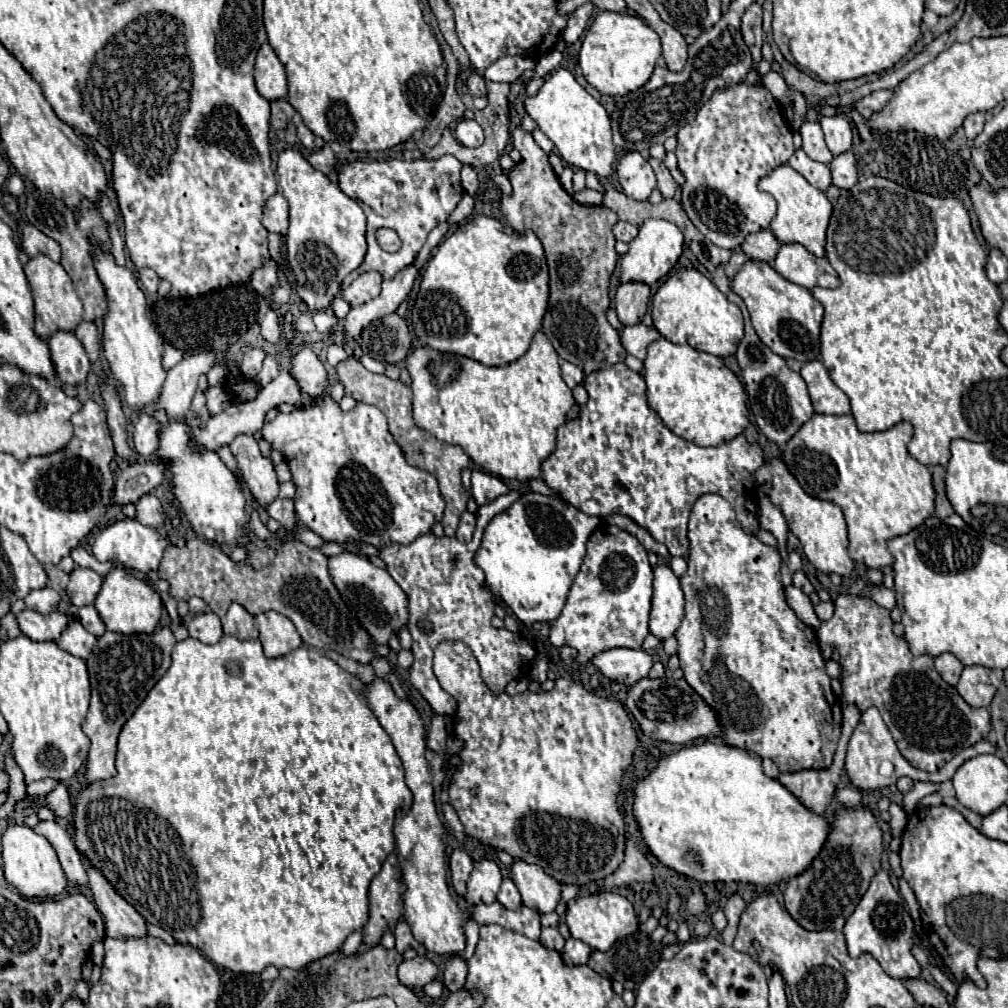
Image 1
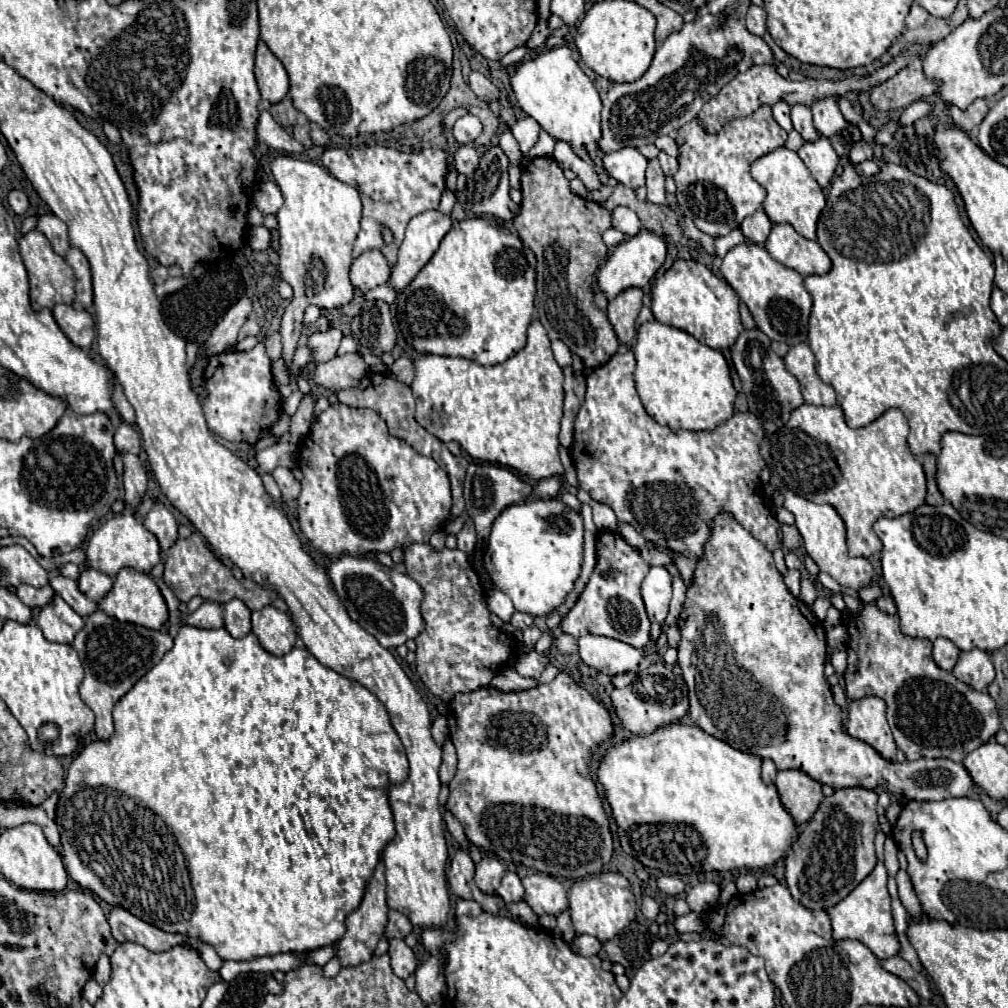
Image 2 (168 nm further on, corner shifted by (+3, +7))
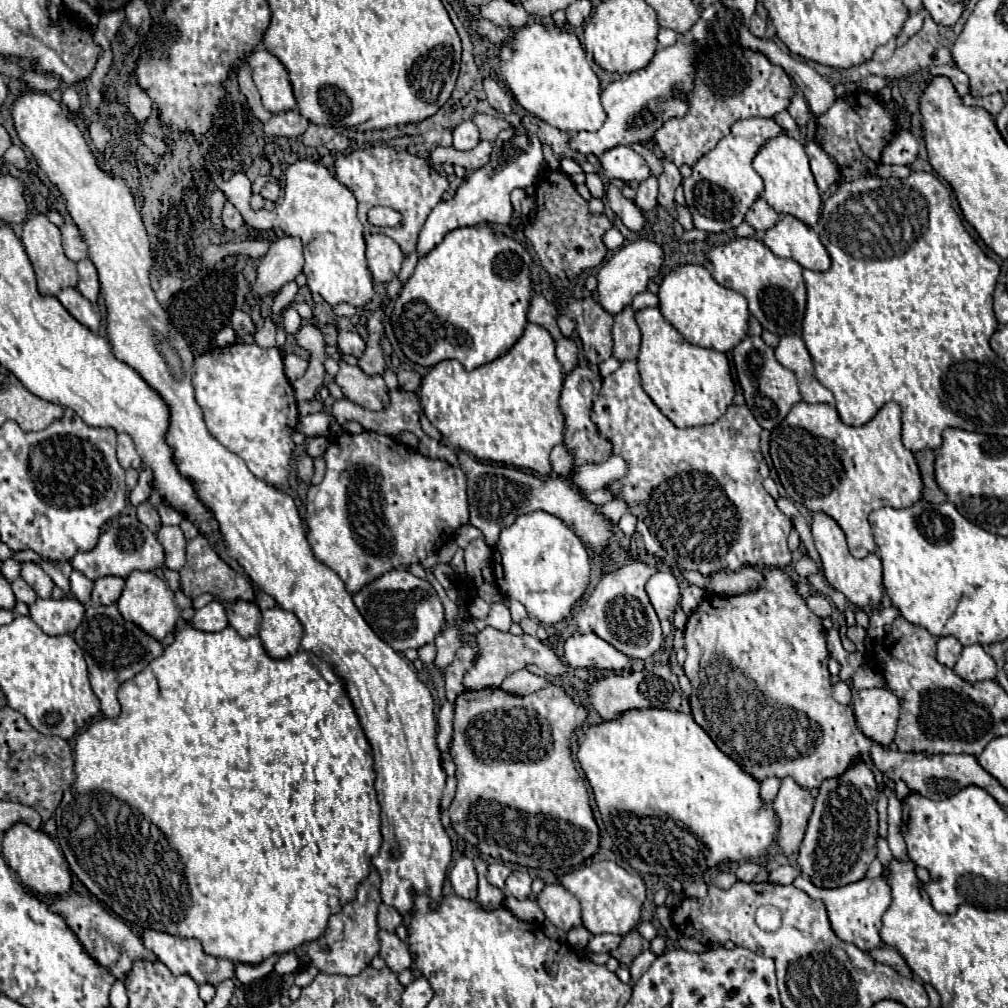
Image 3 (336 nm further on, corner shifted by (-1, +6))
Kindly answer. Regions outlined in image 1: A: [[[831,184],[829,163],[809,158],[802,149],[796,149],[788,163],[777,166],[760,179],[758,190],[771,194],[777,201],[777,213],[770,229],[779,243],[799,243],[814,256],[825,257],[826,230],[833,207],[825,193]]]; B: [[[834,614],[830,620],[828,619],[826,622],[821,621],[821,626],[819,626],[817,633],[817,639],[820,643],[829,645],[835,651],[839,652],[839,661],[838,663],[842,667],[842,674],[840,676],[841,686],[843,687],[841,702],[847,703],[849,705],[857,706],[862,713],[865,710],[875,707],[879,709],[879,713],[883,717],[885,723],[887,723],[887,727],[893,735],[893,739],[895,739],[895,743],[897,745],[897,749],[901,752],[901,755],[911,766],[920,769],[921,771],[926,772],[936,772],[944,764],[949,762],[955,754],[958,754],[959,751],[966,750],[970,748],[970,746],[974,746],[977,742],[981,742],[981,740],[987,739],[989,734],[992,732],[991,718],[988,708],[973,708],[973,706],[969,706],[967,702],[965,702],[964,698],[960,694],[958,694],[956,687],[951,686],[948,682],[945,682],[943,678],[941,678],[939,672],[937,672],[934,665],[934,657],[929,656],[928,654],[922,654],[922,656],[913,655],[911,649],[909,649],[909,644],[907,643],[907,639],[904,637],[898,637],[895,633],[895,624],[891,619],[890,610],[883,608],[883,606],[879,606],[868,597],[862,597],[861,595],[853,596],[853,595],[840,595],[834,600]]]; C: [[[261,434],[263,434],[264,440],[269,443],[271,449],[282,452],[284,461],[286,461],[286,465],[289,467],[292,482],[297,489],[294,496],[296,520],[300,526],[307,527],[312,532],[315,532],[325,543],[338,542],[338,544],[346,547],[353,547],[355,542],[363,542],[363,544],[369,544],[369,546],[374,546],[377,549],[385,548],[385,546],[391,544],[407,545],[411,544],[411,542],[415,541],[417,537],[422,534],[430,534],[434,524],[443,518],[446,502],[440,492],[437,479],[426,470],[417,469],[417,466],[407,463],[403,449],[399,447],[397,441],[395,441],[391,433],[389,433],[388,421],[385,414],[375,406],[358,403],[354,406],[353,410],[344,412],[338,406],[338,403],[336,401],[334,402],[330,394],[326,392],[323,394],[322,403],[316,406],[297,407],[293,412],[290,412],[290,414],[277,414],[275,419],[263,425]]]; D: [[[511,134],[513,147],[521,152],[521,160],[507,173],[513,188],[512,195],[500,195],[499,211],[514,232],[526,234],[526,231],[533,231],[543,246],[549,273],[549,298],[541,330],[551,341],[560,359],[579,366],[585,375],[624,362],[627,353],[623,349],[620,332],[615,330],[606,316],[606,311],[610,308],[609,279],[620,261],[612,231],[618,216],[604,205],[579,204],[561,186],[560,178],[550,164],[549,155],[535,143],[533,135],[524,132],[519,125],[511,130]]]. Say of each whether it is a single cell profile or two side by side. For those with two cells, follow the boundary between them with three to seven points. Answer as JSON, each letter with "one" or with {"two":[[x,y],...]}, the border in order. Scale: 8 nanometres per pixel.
{"A":{"two":[[787,163],[806,179],[824,193]]},"B":"one","C":"one","D":"one"}

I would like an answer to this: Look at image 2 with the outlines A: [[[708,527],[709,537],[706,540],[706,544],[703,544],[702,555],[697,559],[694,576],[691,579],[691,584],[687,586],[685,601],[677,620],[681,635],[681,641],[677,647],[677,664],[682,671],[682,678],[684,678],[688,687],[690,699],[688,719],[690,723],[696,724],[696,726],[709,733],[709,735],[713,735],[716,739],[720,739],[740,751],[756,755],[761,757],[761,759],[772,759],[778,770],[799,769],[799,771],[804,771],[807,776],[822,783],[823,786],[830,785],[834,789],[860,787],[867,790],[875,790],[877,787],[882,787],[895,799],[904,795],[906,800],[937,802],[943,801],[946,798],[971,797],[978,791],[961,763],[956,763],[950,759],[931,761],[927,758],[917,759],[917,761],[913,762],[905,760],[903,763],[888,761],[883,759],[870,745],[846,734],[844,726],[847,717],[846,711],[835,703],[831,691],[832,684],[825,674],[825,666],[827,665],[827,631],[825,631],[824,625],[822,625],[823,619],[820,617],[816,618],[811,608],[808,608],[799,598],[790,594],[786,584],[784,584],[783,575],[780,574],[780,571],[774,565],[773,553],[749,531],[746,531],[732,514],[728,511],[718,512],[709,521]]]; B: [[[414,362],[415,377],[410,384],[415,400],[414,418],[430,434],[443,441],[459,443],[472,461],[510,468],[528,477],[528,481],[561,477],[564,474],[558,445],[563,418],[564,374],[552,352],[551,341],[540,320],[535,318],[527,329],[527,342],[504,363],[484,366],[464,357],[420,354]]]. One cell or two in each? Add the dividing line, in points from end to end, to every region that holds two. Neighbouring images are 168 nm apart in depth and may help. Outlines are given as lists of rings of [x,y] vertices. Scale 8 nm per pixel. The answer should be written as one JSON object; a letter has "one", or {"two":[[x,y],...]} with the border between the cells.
{"A":"one","B":"one"}

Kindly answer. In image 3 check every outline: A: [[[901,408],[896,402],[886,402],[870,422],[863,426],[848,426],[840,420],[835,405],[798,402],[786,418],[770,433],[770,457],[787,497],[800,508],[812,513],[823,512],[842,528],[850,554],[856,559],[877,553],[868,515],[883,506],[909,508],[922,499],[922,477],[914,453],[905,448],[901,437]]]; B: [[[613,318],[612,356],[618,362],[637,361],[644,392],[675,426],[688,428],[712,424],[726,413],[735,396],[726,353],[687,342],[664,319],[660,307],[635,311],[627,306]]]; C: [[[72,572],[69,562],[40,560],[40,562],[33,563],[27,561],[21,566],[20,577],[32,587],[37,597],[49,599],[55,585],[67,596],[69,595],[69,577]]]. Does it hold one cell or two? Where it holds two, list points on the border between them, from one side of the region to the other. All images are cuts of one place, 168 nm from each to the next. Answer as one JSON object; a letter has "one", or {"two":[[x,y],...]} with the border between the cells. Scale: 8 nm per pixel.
{"A":"one","B":{"two":[[635,311],[634,318],[640,333],[637,360]]},"C":{"two":[[35,564],[46,574],[55,584]]}}

